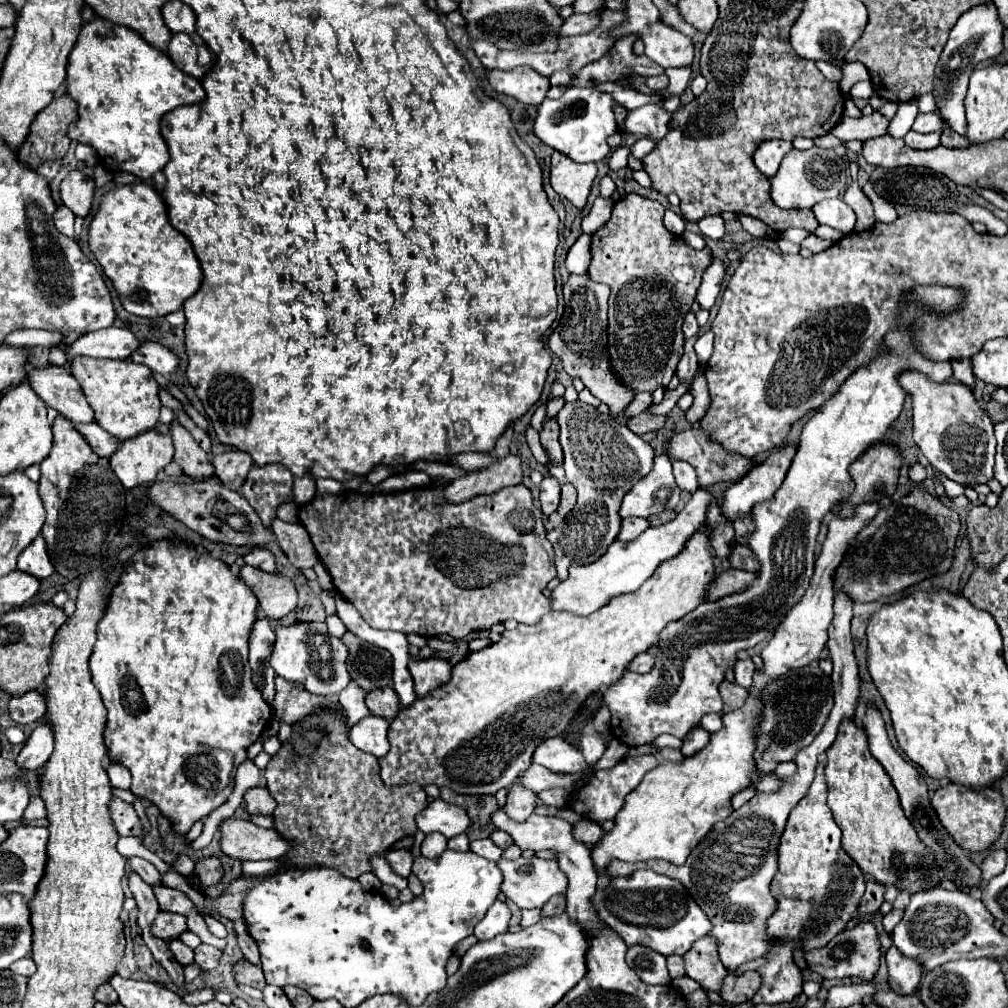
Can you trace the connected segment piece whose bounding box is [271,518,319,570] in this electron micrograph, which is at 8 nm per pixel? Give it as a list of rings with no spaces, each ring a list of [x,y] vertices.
[[[279,518],[273,520],[271,530],[277,536],[277,542],[281,546],[281,550],[287,554],[287,558],[291,560],[293,566],[297,566],[299,570],[305,568],[313,568],[317,564],[317,552],[309,540],[307,530],[297,524],[297,522],[283,522]]]

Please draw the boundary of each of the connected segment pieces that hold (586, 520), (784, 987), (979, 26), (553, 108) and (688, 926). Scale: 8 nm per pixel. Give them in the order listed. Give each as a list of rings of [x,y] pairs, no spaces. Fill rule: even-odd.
[[[583,402],[565,404],[561,408],[561,412],[557,414],[557,420],[561,426],[561,446],[563,446],[563,454],[565,454],[565,464],[563,464],[565,476],[577,488],[577,504],[571,510],[569,518],[565,518],[563,524],[559,524],[557,528],[547,532],[547,540],[553,544],[553,552],[555,552],[557,578],[563,582],[567,578],[567,570],[571,564],[591,564],[599,556],[605,554],[609,544],[615,542],[615,538],[619,534],[619,526],[621,526],[621,518],[619,518],[621,500],[645,474],[651,472],[655,454],[653,454],[653,448],[645,440],[641,440],[641,436],[631,432],[627,426],[615,422],[609,414],[599,416],[595,406],[589,406]]]
[[[819,758],[815,780],[807,792],[807,796],[791,810],[785,832],[781,836],[779,872],[775,874],[775,878],[771,882],[771,892],[773,892],[779,908],[767,922],[767,932],[773,934],[775,938],[779,938],[781,942],[771,948],[771,952],[765,956],[767,964],[759,968],[763,982],[761,982],[761,988],[757,990],[757,994],[749,1000],[751,1004],[791,1002],[797,994],[801,994],[803,992],[803,988],[801,988],[803,976],[801,976],[801,970],[793,962],[791,950],[795,950],[799,946],[803,946],[805,952],[811,948],[823,948],[835,934],[839,934],[847,926],[847,922],[853,918],[853,914],[859,906],[859,900],[865,892],[865,876],[863,876],[861,868],[853,862],[853,858],[841,848],[841,830],[835,824],[831,810],[827,808],[827,784],[825,784],[823,768],[825,768],[825,758]]]
[[[977,4],[957,20],[957,24],[953,26],[949,40],[941,52],[941,58],[939,58],[937,70],[935,70],[937,80],[933,82],[931,94],[937,100],[937,112],[949,122],[949,128],[955,130],[957,134],[965,134],[965,128],[967,128],[965,108],[963,108],[961,98],[965,98],[965,94],[967,94],[969,76],[979,62],[995,58],[1003,52],[1003,30],[1005,28],[997,18],[995,4]]]
[[[569,86],[559,100],[545,98],[537,108],[537,118],[533,122],[533,134],[547,146],[553,146],[561,154],[575,162],[599,162],[611,152],[607,136],[617,132],[617,122],[613,118],[615,100],[595,88]]]
[[[635,870],[629,878],[611,878],[609,886],[591,896],[599,920],[611,926],[627,946],[647,946],[663,956],[685,954],[695,940],[711,932],[711,920],[675,878],[653,870]]]

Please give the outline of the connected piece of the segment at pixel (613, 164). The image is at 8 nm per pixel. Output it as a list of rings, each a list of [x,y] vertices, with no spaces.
[[[619,146],[619,148],[615,148],[615,150],[611,152],[611,156],[609,156],[609,168],[611,168],[613,172],[625,168],[625,166],[627,166],[627,156],[629,156],[629,146]]]

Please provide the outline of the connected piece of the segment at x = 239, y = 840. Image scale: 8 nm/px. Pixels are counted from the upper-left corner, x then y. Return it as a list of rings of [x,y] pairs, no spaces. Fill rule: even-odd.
[[[227,818],[221,824],[221,850],[237,860],[269,860],[281,858],[293,844],[279,836],[277,830],[265,830],[251,820]]]

